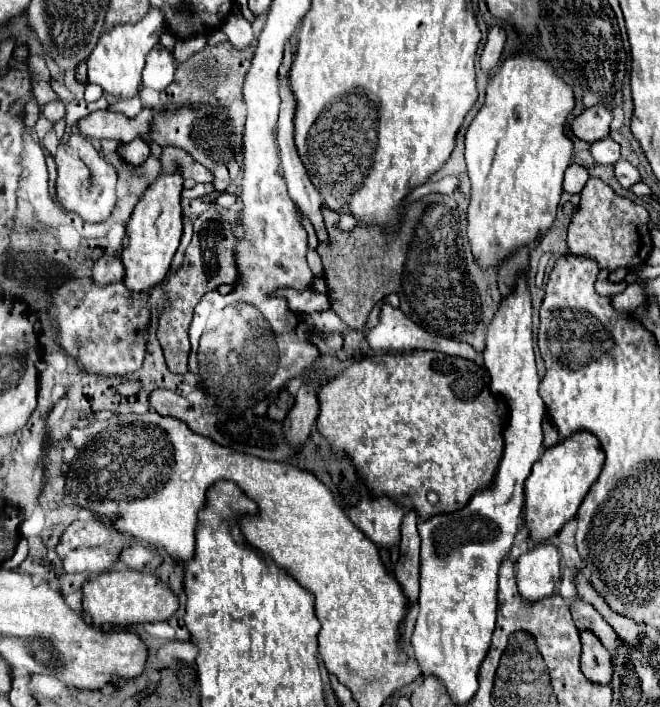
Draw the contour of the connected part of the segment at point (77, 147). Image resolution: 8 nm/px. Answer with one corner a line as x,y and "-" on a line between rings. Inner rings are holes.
70,133
66,143
58,145
58,151
54,155
56,161
56,197
58,201
78,213
82,219
90,223
98,223
108,219
114,203
116,203
116,169
104,161
102,153
92,147
92,141
84,137
82,133

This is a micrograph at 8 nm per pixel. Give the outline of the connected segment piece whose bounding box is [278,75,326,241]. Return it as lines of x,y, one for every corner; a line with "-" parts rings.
288,75
280,81
280,97
282,97
282,105
280,105
280,119
278,119
278,147
280,147
280,153
282,153
282,167
284,167
284,179
286,179
286,185
288,185
288,193
290,193
290,197
292,197
292,201
302,209
302,213
312,221
318,239
320,239
320,241
326,241
326,231
324,231
324,227
322,227
322,215
320,215
322,197
320,197
318,189
312,185
310,175
308,175
306,167
302,165
302,161
298,159
298,149
296,149
296,145
294,145
296,97
294,97
294,93
292,93
292,89
290,89

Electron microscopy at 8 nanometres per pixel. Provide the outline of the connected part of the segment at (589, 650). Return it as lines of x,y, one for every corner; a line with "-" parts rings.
590,629
580,631
580,641
582,641
582,657
580,657
582,673
594,683
610,683
612,659
608,649
600,643
596,635
592,635

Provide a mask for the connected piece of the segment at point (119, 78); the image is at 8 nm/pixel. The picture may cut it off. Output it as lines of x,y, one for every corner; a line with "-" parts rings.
150,7
150,11
138,23
118,23
112,29
104,31
86,61
88,63
88,81
100,85
106,95
112,95
116,99
138,97
138,85
142,79
140,73
144,69
146,55
158,43
158,39
164,31
166,31
164,13
156,7

